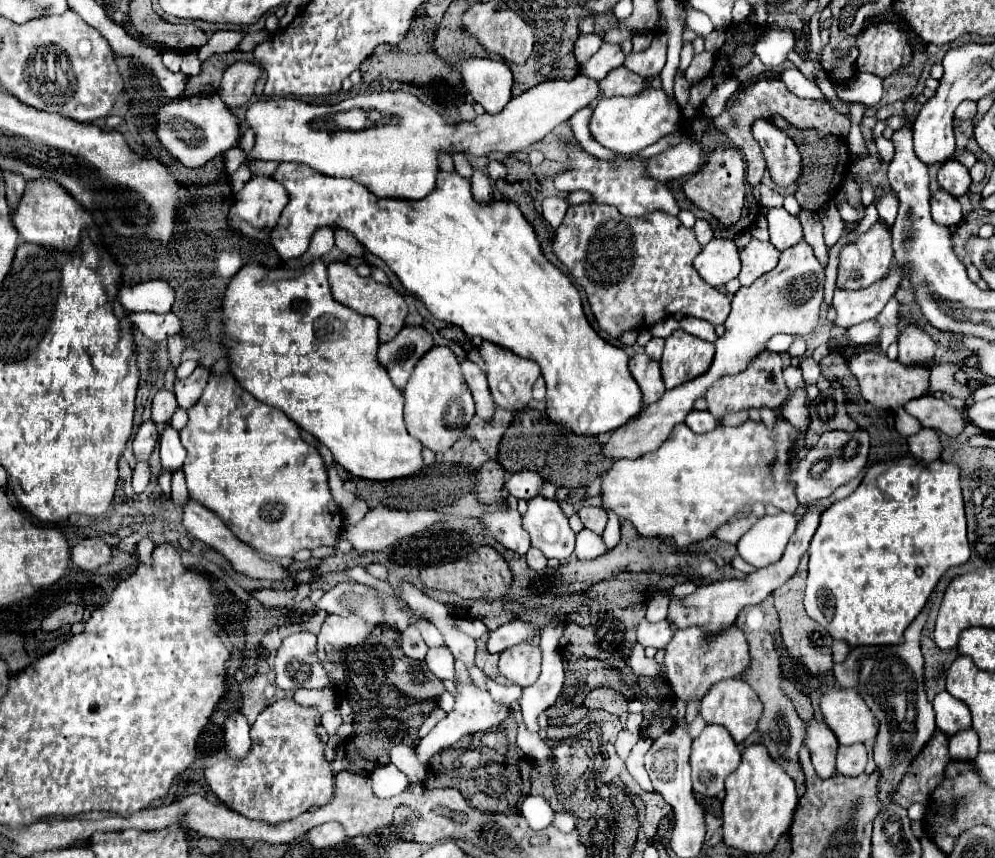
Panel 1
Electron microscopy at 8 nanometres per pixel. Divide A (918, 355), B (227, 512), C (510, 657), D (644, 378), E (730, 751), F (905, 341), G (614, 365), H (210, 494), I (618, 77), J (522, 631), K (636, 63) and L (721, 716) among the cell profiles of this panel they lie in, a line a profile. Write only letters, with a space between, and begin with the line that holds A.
A F
B H
C
D
E
G
I
J
K
L

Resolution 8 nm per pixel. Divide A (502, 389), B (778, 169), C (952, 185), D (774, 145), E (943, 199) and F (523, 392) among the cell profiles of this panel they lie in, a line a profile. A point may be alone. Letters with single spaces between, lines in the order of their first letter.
A F
B D
C
E

